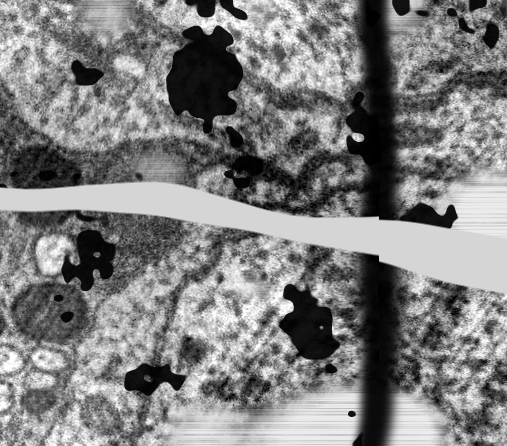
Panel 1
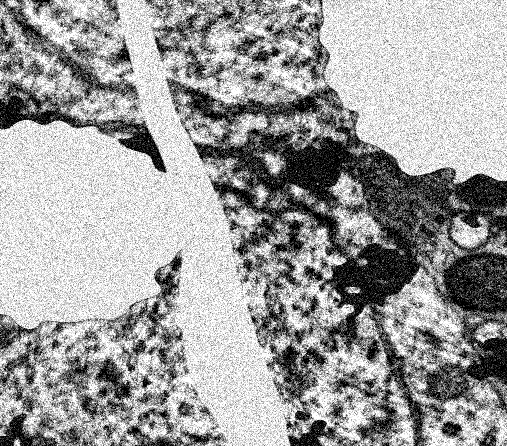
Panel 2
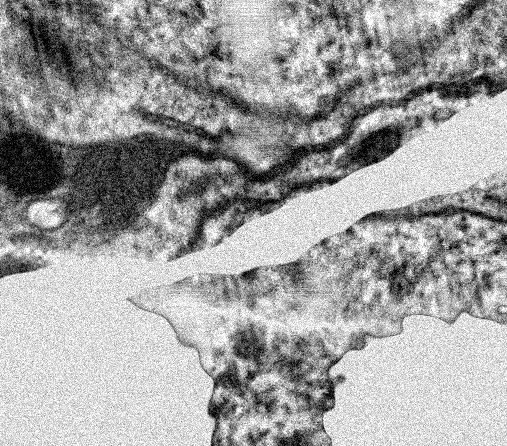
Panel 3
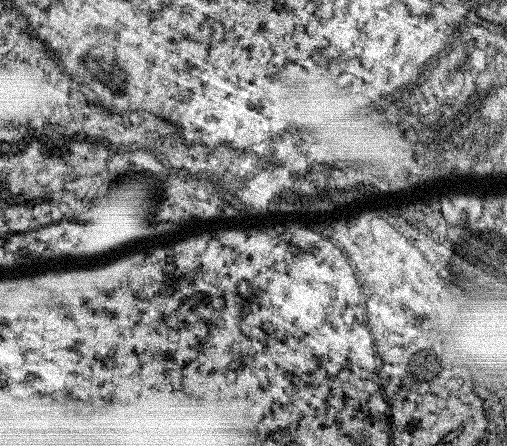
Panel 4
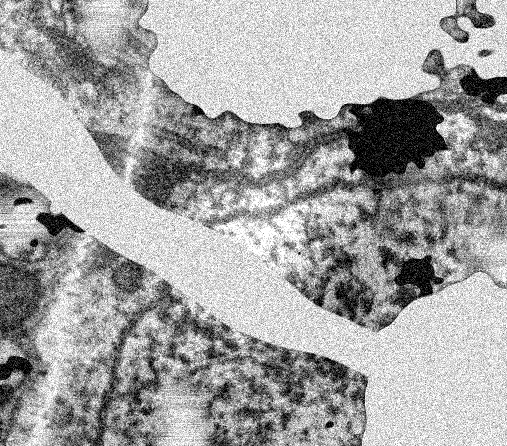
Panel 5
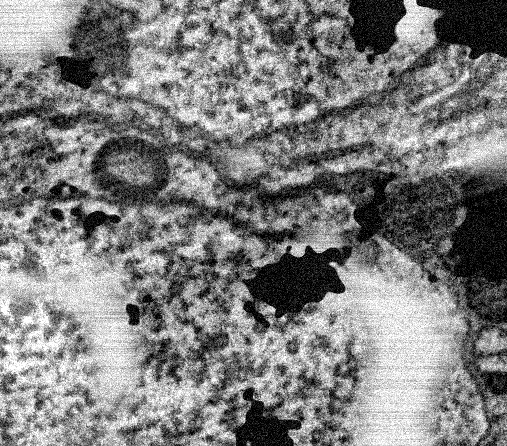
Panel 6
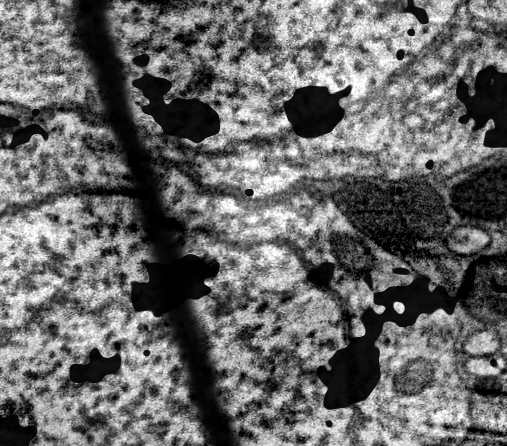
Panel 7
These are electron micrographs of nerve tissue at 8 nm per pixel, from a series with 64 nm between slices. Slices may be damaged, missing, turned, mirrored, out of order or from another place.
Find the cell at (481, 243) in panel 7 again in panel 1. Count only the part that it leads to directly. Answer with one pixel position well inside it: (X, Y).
(53, 255)

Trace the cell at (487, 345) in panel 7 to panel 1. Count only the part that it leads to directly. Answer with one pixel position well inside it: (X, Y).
(48, 360)

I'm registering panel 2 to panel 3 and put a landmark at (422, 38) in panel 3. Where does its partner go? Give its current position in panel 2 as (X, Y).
(74, 58)

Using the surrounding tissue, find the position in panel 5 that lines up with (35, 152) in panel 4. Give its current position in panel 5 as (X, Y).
(487, 111)

